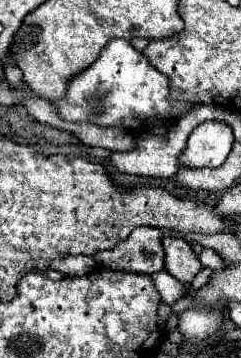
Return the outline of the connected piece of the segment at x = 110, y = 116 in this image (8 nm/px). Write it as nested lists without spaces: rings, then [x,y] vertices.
[[[124,39],[108,41],[98,59],[86,71],[80,71],[66,83],[66,95],[52,103],[52,107],[64,121],[70,123],[86,121],[100,127],[116,127],[116,129],[122,127],[130,133],[136,131],[138,127],[146,127],[148,123],[156,121],[172,123],[184,117],[196,105],[200,103],[174,101],[170,79],[158,73],[158,69],[152,67],[148,59],[130,45],[130,41]]]

